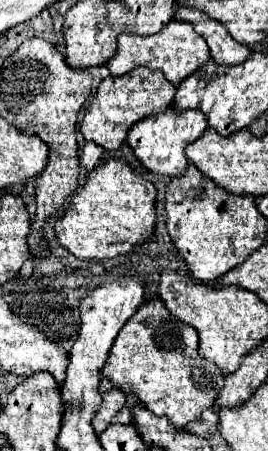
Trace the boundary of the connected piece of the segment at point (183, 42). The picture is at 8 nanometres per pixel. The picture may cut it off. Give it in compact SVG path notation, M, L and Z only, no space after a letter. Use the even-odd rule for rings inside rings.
M172 19L156 35L148 35L148 37L140 37L140 35L134 35L134 33L122 33L122 35L118 35L116 53L106 63L106 67L110 69L112 75L124 75L124 73L128 73L134 67L160 69L172 85L178 85L182 79L186 79L188 75L192 75L208 59L210 59L210 51L208 51L206 41L202 39L202 35L198 35L190 27L190 23Z

